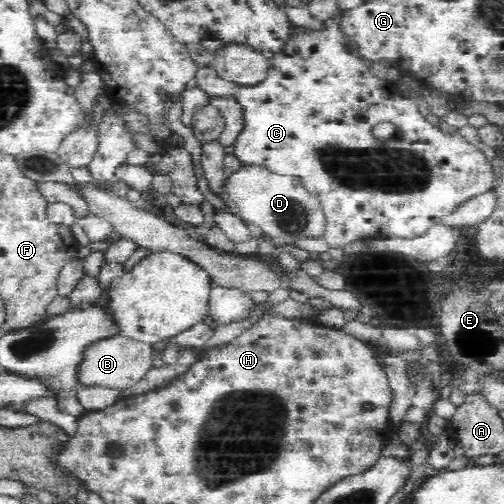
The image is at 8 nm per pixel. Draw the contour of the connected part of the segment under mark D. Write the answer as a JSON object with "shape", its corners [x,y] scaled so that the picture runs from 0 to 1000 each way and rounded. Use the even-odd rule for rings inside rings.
{"shape":[[[508,325],[482,327],[446,353],[440,373],[482,437],[514,448],[556,484],[641,468],[645,433],[635,399],[603,373],[591,351],[548,347]]]}

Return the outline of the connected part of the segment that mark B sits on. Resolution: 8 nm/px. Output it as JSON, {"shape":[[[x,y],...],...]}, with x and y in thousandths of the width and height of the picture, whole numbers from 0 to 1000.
{"shape":[[[246,665],[204,675],[183,687],[159,734],[159,766],[210,766],[238,778],[262,770],[304,730],[302,688],[294,681],[266,675]]]}

